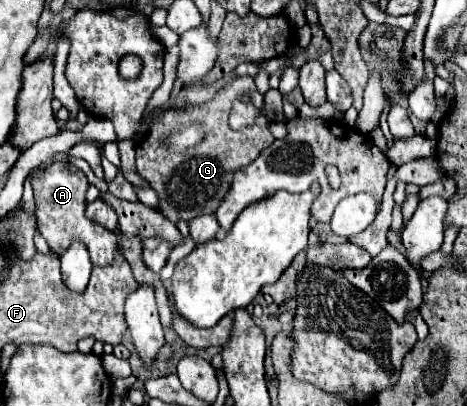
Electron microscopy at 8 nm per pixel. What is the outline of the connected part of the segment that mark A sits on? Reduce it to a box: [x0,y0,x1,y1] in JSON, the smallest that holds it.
[31,161,118,265]

